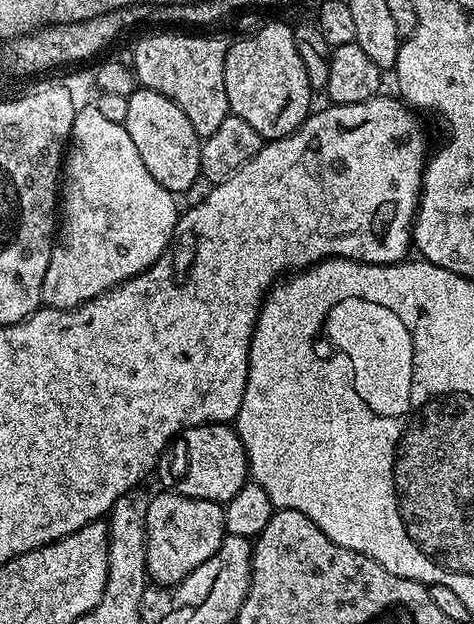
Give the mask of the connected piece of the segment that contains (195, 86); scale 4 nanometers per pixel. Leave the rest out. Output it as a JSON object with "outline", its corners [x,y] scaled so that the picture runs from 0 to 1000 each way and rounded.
{"outline":[[[363,51],[371,54],[312,54],[287,75],[276,75],[276,107],[289,133],[376,167],[392,179],[392,192],[409,199],[409,212],[424,223],[443,218],[483,186],[473,98],[483,77],[479,66],[437,61],[430,51]]]}

